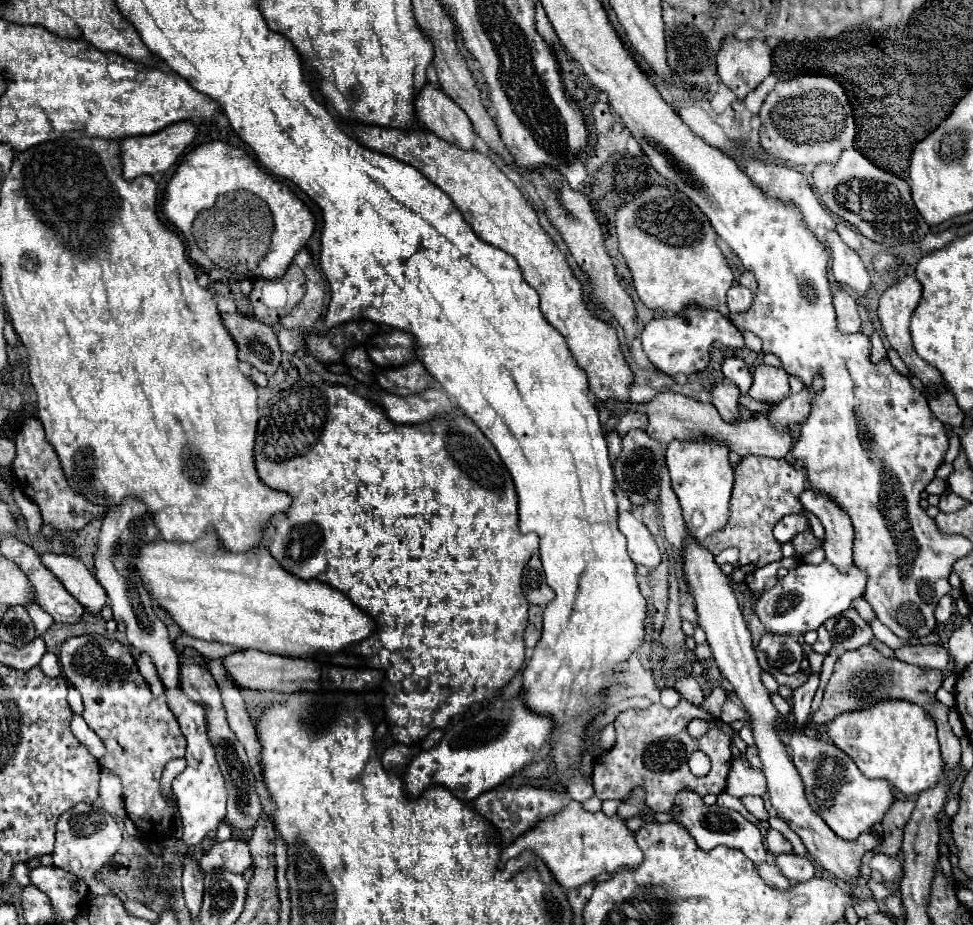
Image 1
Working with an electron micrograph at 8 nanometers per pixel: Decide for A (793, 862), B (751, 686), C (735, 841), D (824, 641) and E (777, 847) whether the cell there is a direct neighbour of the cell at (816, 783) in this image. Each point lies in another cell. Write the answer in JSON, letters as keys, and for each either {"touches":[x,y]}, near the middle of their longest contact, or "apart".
{"A":"apart","B":{"touches":[811,805]},"C":"apart","D":"apart","E":"apart"}

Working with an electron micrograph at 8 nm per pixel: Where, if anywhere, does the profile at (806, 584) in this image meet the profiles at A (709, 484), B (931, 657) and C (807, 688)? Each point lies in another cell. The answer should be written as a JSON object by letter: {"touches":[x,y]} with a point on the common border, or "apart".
{"A":"apart","B":"apart","C":"apart"}

